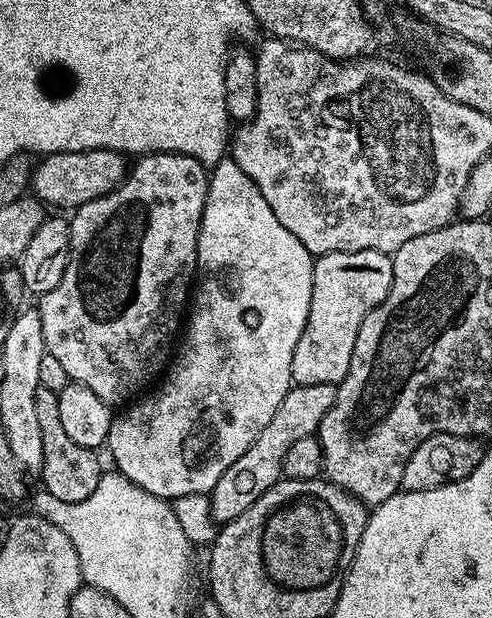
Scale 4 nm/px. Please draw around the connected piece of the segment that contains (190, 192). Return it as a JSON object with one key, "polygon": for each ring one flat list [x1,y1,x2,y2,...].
{"polygon":[[147,154,138,157,134,162,137,163,134,166,132,163,125,179,110,194,99,196,72,211,71,217,68,219,69,263,63,272,63,280,59,280,59,284,55,284,55,288,51,288,51,292,40,295,38,302,41,303,36,303,35,306,43,320,43,340,47,353,55,356,55,360,59,360,59,365,67,371,71,382,78,382,91,388,91,392,95,392,95,396,99,396,99,400,110,404,116,404,116,402,125,404,134,396,140,395,146,389,144,386,153,377,156,379,166,369,167,363,174,353,175,343,178,341,179,331,183,326,183,315,186,313,187,303,190,301,191,291,195,286,195,275,198,273,199,228,203,220,203,208,207,204,207,192,209,191,210,171,199,160,186,154]]}

